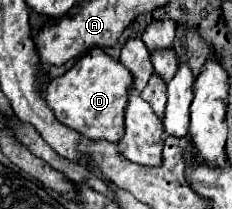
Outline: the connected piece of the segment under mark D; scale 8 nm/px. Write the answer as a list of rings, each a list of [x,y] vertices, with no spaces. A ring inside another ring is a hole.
[[[92,48],[66,74],[50,80],[46,86],[46,102],[64,126],[70,126],[82,136],[118,142],[124,132],[124,108],[130,86],[130,72],[102,48]]]

